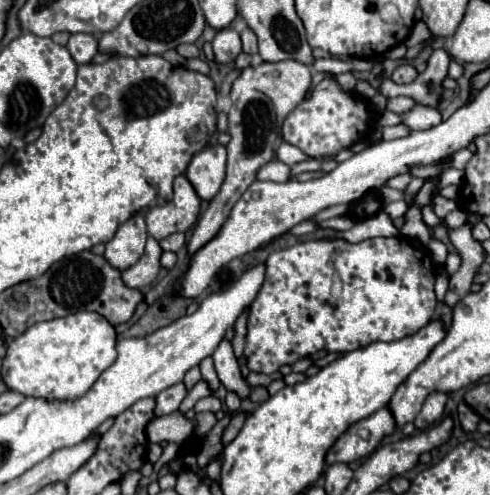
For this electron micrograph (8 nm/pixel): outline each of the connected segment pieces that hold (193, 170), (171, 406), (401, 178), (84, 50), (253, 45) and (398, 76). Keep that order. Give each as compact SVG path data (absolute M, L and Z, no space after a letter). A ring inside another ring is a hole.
M209 145L191 159L185 177L203 201L211 201L221 191L221 181L225 181L225 163L227 151L223 145Z
M181 383L181 385L173 385L173 387L165 389L165 391L161 391L161 393L157 395L155 415L161 417L161 415L167 415L167 413L177 411L179 405L181 405L181 401L185 399L185 395L187 395L187 387L185 387L185 383Z
M401 173L401 175L391 177L389 181L385 181L385 185L383 185L383 187L393 187L393 189L403 191L403 189L407 187L407 183L409 183L409 181L411 181L411 175L409 175L409 173Z
M73 33L67 41L67 49L77 63L89 63L97 53L97 39L87 33Z
M245 27L241 33L241 39L243 39L243 51L255 55L257 53L257 35L249 27Z
M411 63L399 65L399 67L393 71L393 75L391 75L391 79L393 79L395 83L411 83L415 77L417 77L417 71L415 71L415 67L413 67Z

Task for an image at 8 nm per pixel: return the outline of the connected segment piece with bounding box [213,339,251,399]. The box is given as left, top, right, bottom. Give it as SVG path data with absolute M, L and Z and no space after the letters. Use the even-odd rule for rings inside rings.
M223 339L223 341L219 343L219 347L217 347L215 353L213 353L213 361L215 361L215 371L217 371L217 377L219 377L221 385L223 385L227 391L237 393L241 399L247 399L251 387L247 385L245 377L241 375L237 357L235 357L233 347L231 347L231 341Z

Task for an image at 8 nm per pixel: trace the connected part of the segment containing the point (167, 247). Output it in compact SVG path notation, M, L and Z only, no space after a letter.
M173 233L173 235L169 235L167 239L161 239L161 249L163 251L179 251L183 245L185 245L185 235L183 233Z

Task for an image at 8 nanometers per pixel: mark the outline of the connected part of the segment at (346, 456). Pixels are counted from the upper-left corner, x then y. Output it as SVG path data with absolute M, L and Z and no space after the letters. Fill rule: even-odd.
M385 405L371 417L365 417L347 429L329 449L327 463L355 463L359 459L365 459L379 447L383 437L391 435L395 429L395 417Z

